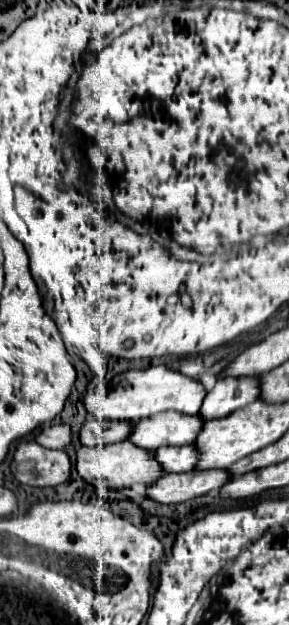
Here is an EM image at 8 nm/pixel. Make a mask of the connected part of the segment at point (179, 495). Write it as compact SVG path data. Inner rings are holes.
M190 470L184 474L164 474L146 490L146 496L158 504L180 504L218 490L228 480L230 478L226 470Z

